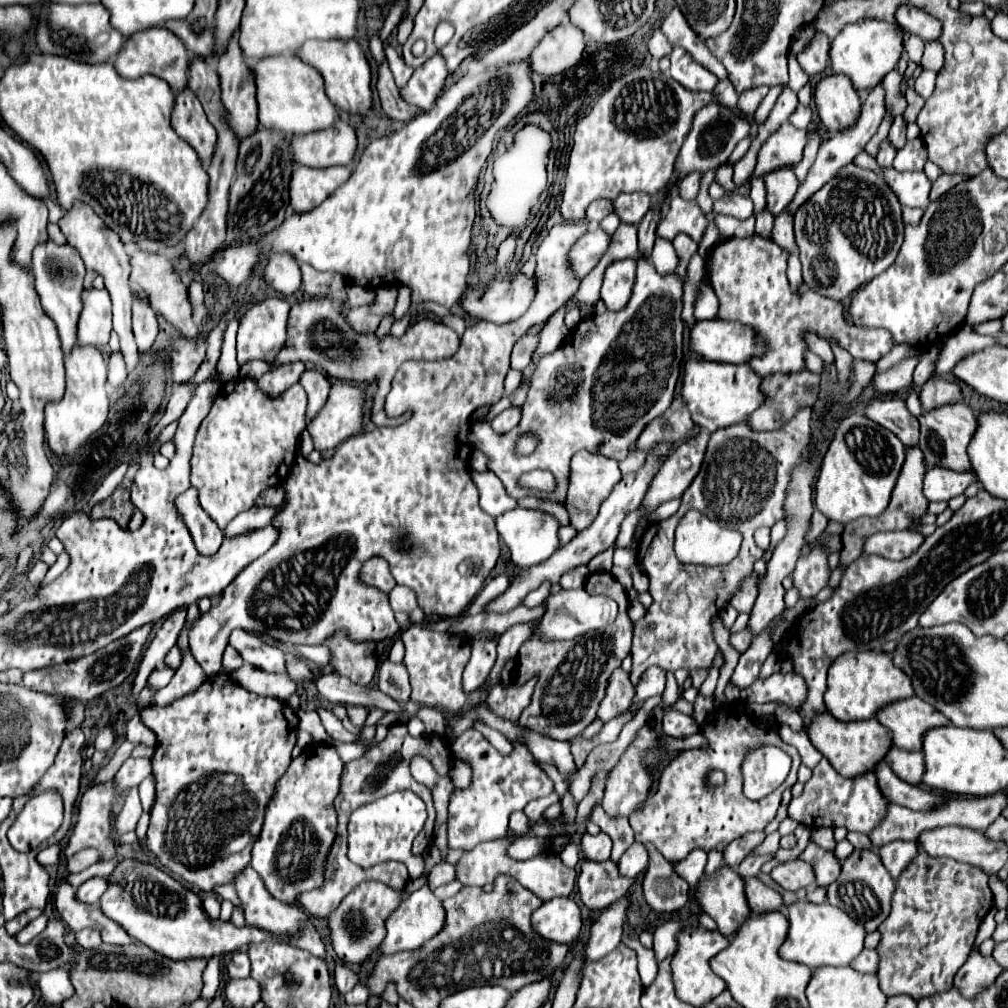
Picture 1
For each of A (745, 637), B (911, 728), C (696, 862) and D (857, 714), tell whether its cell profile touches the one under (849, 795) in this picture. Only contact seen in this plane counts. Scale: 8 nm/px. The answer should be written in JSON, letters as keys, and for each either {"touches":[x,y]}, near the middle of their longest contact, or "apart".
{"A":"apart","B":"apart","C":"apart","D":"apart"}

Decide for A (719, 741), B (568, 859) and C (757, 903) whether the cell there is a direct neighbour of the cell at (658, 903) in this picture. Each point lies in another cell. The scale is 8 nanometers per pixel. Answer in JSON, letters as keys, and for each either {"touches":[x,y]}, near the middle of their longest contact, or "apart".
{"A":{"touches":[660,852]},"B":"apart","C":"apart"}

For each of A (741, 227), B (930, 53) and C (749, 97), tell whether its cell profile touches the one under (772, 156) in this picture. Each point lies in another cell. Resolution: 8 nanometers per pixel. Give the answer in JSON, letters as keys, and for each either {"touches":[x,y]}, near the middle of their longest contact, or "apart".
{"A":"apart","B":"apart","C":"apart"}

